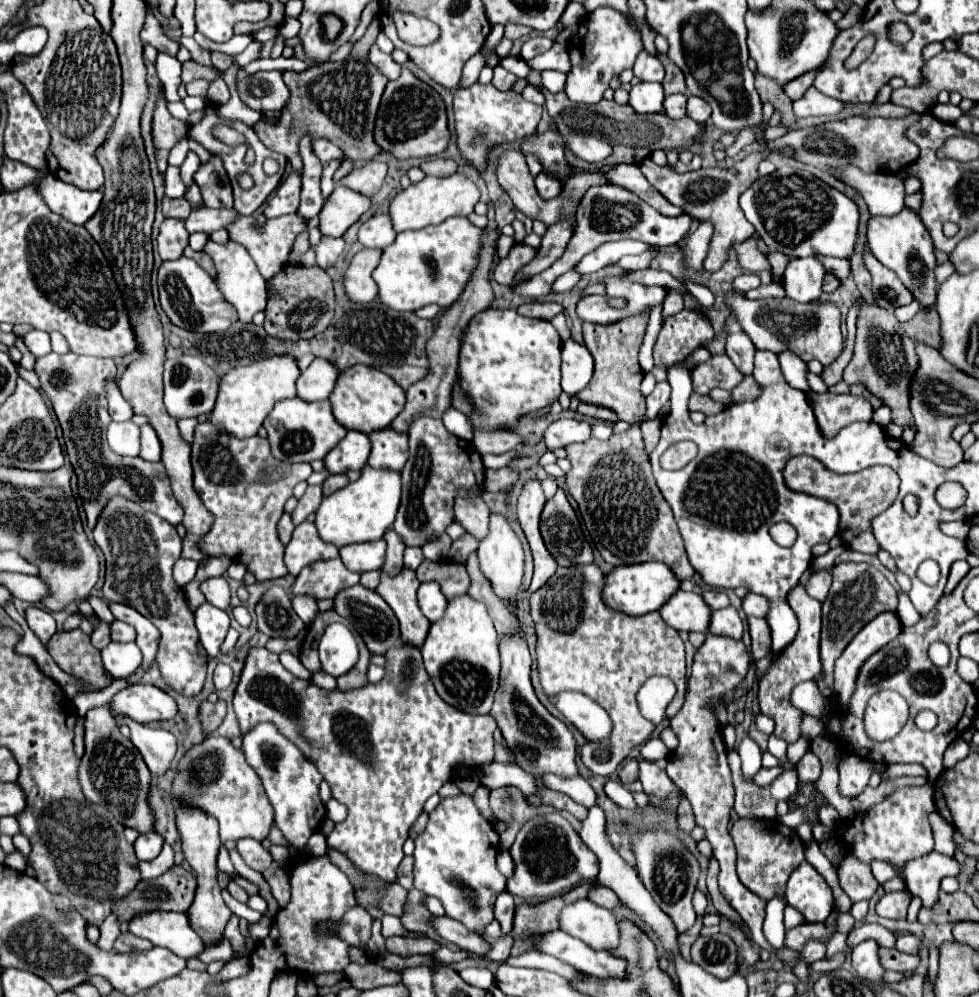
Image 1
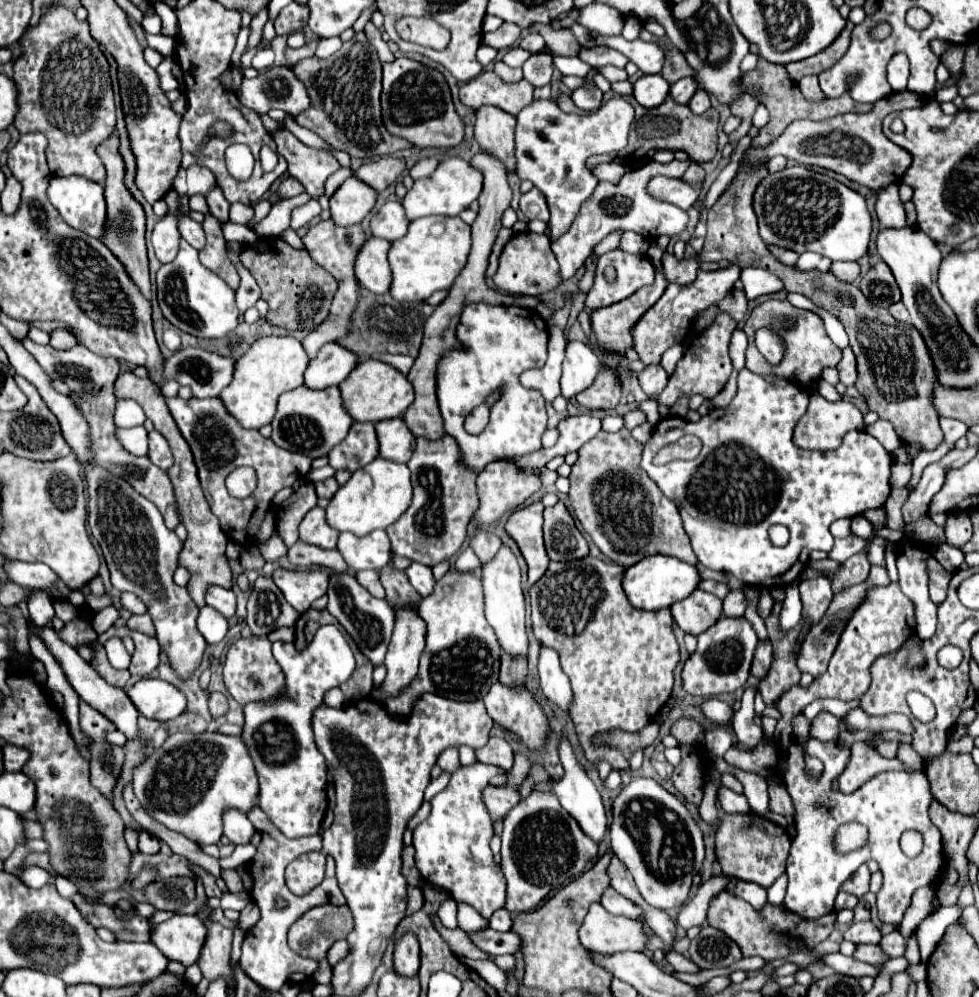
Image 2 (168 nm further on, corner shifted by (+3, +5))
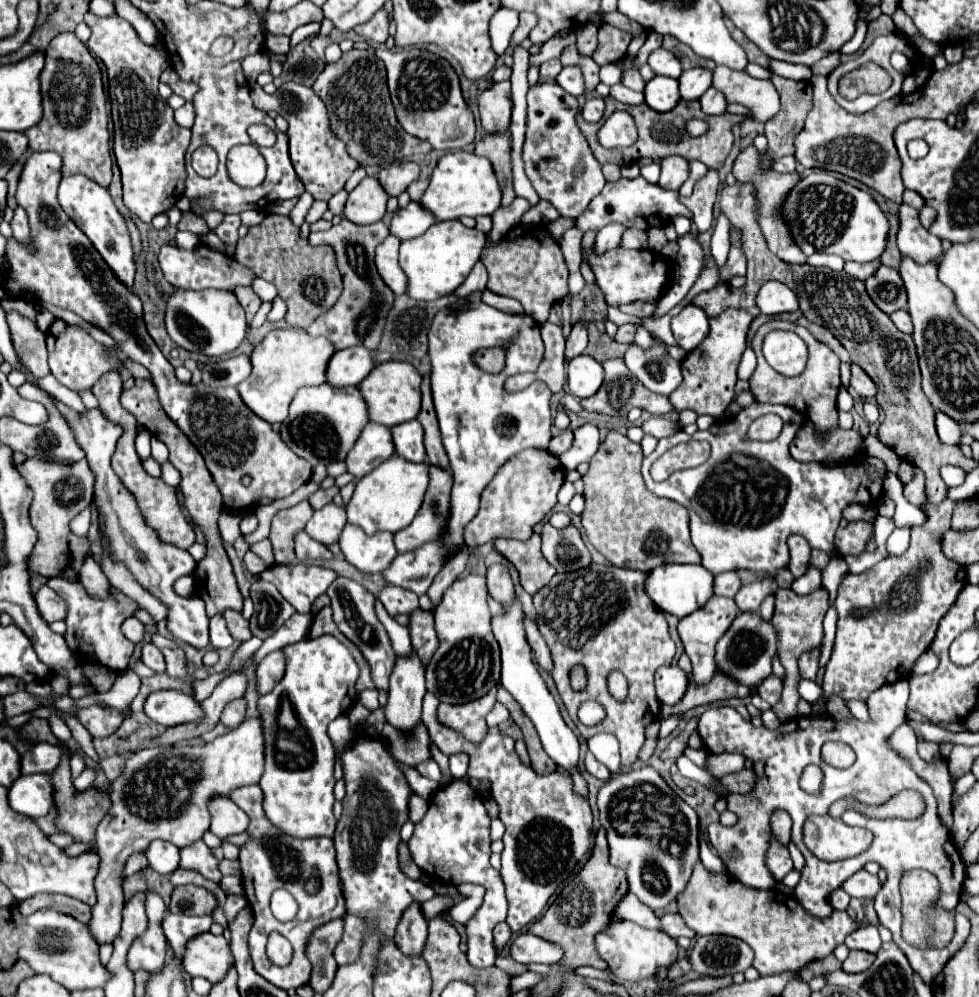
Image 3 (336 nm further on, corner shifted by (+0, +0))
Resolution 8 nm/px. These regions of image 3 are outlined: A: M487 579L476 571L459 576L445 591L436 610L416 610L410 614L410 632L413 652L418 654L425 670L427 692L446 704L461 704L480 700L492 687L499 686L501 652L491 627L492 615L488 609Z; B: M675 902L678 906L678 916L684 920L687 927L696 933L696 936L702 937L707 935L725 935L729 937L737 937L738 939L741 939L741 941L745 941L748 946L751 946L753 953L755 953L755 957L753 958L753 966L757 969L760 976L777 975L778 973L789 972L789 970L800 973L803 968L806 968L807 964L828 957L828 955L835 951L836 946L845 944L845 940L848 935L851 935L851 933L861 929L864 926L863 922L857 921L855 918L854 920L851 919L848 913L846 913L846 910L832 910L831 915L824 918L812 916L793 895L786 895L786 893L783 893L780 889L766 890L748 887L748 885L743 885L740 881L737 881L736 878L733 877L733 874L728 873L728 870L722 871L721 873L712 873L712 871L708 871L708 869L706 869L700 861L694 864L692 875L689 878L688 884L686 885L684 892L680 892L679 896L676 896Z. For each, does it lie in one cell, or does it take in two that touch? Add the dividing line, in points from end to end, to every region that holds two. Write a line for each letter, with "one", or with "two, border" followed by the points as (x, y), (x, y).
A: two, border (433, 612), (434, 629), (439, 644), (426, 668)
B: one

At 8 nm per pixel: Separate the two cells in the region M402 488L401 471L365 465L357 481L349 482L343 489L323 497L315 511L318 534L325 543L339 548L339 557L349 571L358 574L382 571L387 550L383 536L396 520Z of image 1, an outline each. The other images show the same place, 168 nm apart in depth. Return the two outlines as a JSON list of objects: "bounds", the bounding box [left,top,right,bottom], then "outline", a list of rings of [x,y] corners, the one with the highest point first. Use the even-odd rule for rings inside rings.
[{"bounds":[315,465,402,548],"outline":[[[365,465],[357,481],[349,482],[343,489],[323,497],[319,509],[315,511],[315,524],[320,538],[338,548],[383,538],[396,520],[402,488],[401,471],[374,469]]]},{"bounds":[339,538,387,573],"outline":[[[384,538],[375,541],[354,543],[339,548],[339,557],[346,568],[355,573],[381,570],[385,562],[387,543]]]}]

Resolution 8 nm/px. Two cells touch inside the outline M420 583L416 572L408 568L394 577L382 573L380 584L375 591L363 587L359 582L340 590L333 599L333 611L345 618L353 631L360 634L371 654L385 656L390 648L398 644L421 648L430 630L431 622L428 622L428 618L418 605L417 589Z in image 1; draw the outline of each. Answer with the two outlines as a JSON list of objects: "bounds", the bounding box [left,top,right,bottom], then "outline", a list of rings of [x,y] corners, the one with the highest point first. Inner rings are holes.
[{"bounds":[375,568,431,648],"outline":[[[405,568],[399,576],[389,577],[382,573],[375,589],[398,618],[401,644],[411,645],[411,648],[422,647],[431,626],[418,605],[420,583],[416,572]]]},{"bounds":[333,582,401,656],"outline":[[[359,582],[339,591],[333,599],[333,611],[345,618],[353,631],[360,634],[371,654],[385,656],[390,648],[401,644],[399,622],[392,608],[378,595],[378,592],[363,587]]]}]

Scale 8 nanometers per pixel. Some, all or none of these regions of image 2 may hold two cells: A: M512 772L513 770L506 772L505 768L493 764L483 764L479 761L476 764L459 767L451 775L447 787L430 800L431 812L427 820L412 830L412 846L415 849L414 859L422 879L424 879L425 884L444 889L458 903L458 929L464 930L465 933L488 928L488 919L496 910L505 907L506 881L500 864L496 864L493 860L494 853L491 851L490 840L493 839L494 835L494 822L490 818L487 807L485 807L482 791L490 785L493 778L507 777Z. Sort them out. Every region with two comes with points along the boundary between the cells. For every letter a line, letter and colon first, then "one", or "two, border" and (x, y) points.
A: two, border (458, 903), (467, 903), (487, 919)

